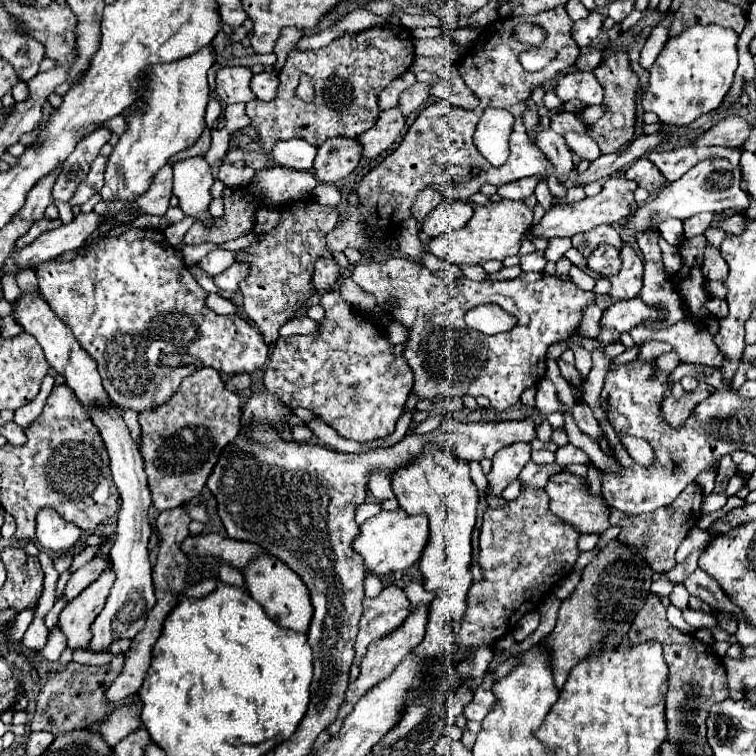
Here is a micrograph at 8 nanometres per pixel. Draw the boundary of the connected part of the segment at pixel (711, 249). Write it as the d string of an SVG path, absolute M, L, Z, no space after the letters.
M708 243L704 253L704 277L708 281L722 281L726 275L728 275L728 265L722 259L720 249Z

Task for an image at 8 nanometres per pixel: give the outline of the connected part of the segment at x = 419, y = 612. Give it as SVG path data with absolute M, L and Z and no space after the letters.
M410 583L404 591L406 591L406 597L408 597L408 601L410 601L410 615L408 615L408 619L404 621L404 625L400 625L396 631L392 631L392 635L388 635L388 637L384 637L384 639L378 639L376 643L370 643L370 645L368 645L368 651L366 651L366 655L364 655L364 659L362 659L362 665L360 665L360 677L348 685L348 691L346 691L346 695L344 695L344 703L340 705L338 717L336 717L336 721L332 721L332 723L328 725L328 733L330 733L330 735L336 735L336 733L340 731L344 717L352 711L352 707L356 705L356 701L358 701L364 693L368 693L374 685L378 685L382 679L386 679L386 677L394 671L394 667L406 657L406 653L410 653L410 651L422 641L424 631L426 631L426 621L428 621L428 605L432 603L434 595L432 595L430 591L426 591L420 583Z

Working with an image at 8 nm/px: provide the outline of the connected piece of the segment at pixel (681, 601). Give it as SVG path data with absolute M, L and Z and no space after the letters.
M678 583L676 587L674 587L674 591L672 591L672 595L670 595L670 601L672 601L672 605L674 607L678 607L678 609L686 609L688 607L688 591L686 591L686 587L682 585L682 583Z

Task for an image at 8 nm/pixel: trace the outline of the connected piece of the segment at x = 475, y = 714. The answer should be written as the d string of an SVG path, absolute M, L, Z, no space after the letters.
M478 687L478 689L474 691L472 701L464 705L464 717L466 717L468 721L480 721L480 719L484 719L486 713L492 709L494 701L496 701L496 699L494 699L492 691L484 691L484 689Z

